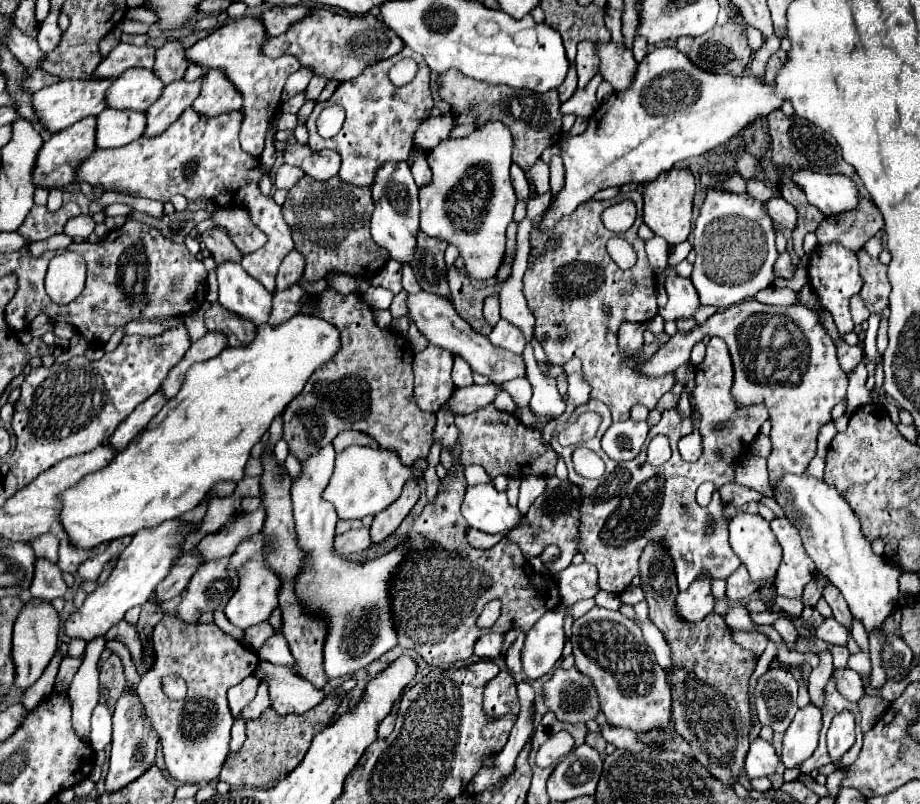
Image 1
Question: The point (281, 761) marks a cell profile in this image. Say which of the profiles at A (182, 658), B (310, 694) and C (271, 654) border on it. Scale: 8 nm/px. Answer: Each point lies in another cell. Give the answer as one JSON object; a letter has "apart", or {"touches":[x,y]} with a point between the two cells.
{"A":{"touches":[222,766]},"B":{"touches":[296,713]},"C":"apart"}

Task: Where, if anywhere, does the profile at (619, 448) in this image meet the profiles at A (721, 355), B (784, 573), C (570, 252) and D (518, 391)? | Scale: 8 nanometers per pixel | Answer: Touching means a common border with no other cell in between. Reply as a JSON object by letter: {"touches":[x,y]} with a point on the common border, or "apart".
{"A":{"touches":[615,459]},"B":"apart","C":{"touches":[622,420]},"D":"apart"}

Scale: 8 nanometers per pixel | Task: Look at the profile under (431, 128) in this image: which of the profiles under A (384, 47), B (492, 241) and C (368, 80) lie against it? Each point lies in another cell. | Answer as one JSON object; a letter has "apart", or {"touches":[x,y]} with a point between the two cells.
{"A":"apart","B":{"touches":[438,144]},"C":{"touches":[415,131]}}

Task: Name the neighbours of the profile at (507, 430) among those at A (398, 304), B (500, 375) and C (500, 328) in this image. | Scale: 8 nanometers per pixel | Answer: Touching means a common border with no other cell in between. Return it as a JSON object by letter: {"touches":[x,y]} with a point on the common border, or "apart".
{"A":"apart","B":"apart","C":"apart"}

